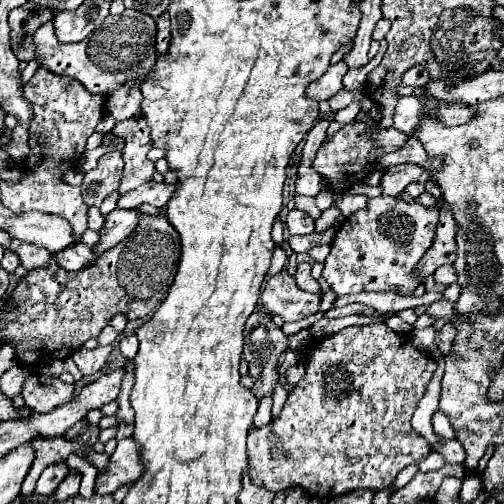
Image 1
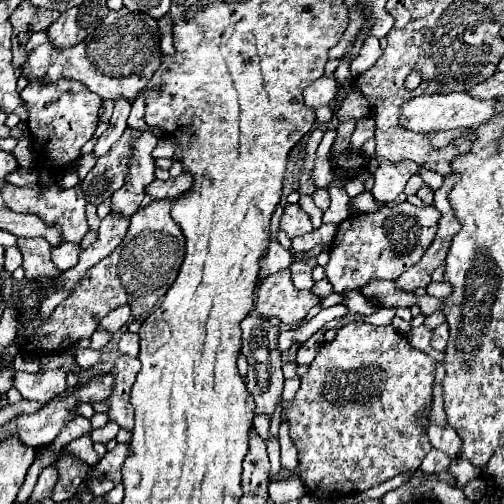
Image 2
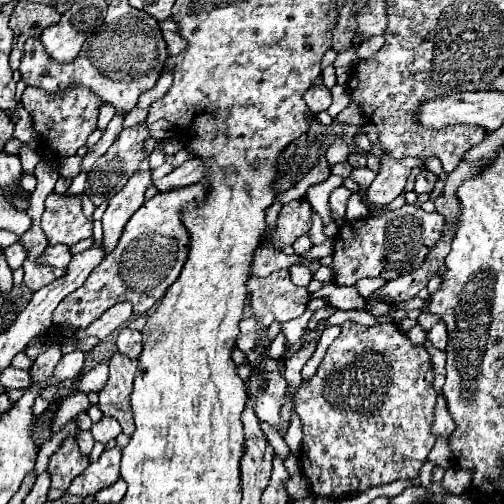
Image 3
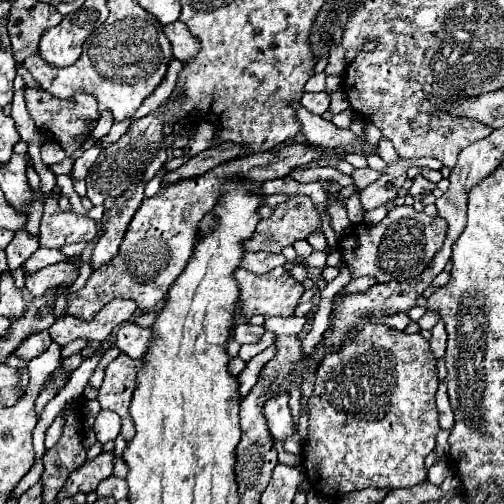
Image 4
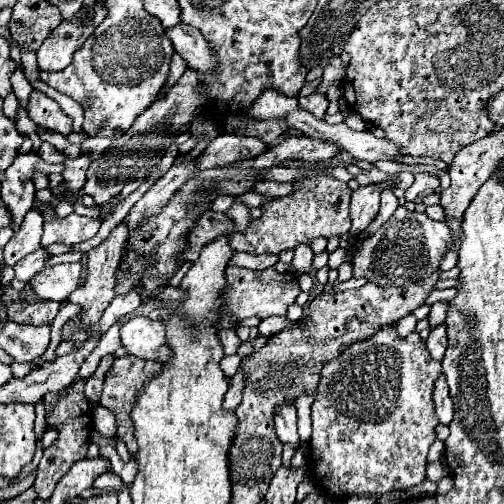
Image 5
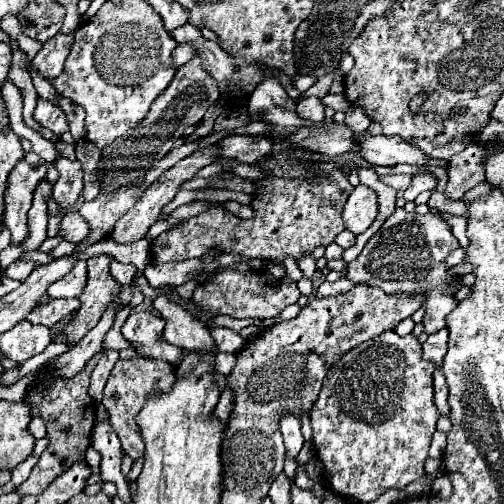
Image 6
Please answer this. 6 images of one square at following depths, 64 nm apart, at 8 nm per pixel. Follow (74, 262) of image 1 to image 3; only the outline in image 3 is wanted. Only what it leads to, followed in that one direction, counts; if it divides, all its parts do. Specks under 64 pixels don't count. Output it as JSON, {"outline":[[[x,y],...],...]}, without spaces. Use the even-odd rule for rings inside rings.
{"outline":[[[56,244],[56,246],[48,246],[42,254],[40,254],[40,264],[48,264],[48,266],[68,266],[72,254],[68,252],[68,246]]]}

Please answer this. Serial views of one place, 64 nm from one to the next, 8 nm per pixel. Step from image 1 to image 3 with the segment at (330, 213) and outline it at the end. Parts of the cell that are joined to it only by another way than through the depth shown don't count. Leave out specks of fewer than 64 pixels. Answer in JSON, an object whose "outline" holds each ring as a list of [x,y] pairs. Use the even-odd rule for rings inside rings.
{"outline":[[[338,186],[336,190],[332,190],[332,194],[330,194],[330,208],[332,208],[332,219],[334,221],[340,218],[345,219],[346,205],[350,194],[352,192],[348,188],[344,188],[344,186]]]}

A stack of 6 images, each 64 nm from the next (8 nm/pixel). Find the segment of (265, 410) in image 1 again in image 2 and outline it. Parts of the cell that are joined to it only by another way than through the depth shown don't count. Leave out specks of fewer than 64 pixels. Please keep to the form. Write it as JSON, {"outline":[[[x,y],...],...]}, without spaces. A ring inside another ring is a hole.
{"outline":[[[266,414],[255,415],[253,419],[253,426],[256,428],[256,431],[264,440],[270,438],[270,417]]]}

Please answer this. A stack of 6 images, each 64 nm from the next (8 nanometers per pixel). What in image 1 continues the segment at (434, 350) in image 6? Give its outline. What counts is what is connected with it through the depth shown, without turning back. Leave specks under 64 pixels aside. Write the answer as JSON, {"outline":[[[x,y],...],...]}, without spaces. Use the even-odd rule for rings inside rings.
{"outline":[[[444,324],[444,328],[436,334],[436,346],[446,354],[448,348],[452,346],[452,336],[456,336],[456,332],[452,332],[450,324]]]}

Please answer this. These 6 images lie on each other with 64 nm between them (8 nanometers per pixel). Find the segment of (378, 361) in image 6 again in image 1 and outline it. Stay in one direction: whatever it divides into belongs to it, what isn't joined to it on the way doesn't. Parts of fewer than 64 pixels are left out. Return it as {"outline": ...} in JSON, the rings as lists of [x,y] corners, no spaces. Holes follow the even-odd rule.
{"outline":[[[386,323],[348,326],[318,340],[312,348],[312,356],[306,362],[306,374],[288,396],[278,420],[260,430],[254,428],[248,434],[252,480],[264,484],[272,492],[298,484],[320,500],[330,500],[332,496],[348,494],[358,488],[388,488],[402,468],[408,464],[420,464],[420,460],[430,454],[428,440],[410,426],[410,418],[436,372],[436,362],[414,348],[406,336],[390,330]],[[270,432],[276,432],[280,438],[276,452],[270,452],[268,446]],[[282,448],[288,450],[288,458],[282,458]]]}

